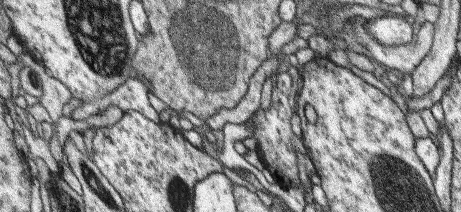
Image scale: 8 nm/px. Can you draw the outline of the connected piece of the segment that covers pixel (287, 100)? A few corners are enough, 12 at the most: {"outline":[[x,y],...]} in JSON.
{"outline":[[278,74],[271,108],[252,117],[265,167],[285,188],[301,184],[293,132],[293,78]]}

